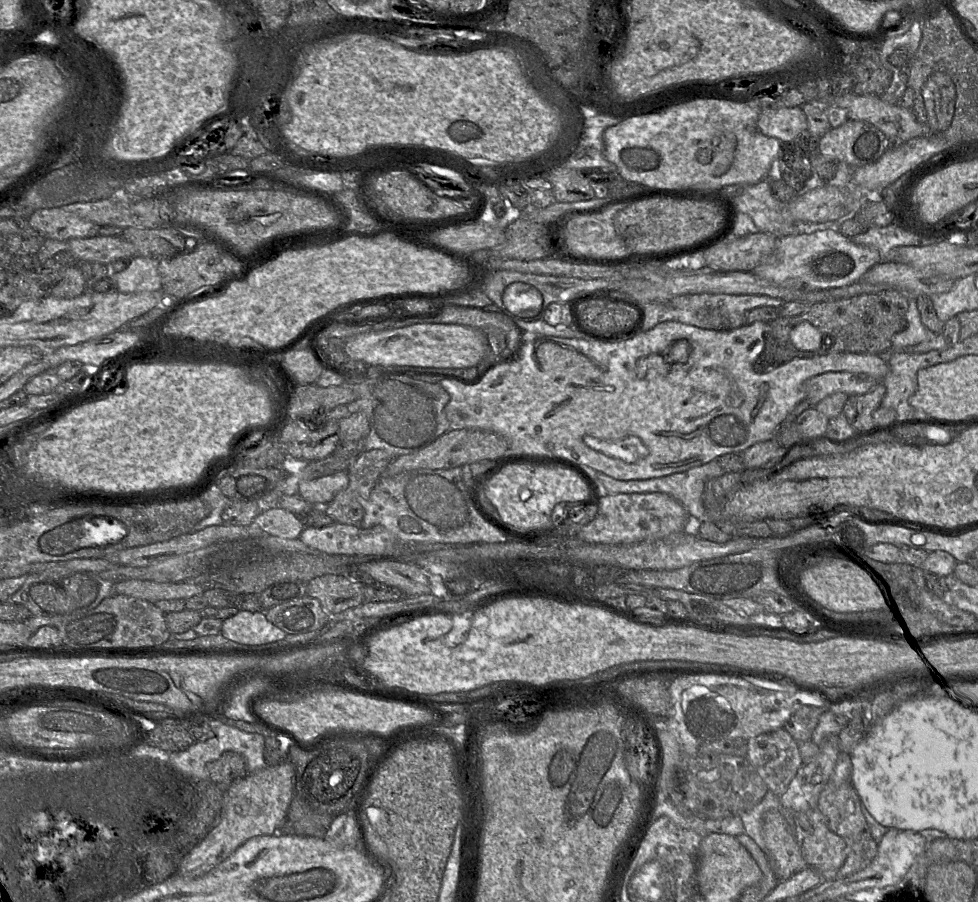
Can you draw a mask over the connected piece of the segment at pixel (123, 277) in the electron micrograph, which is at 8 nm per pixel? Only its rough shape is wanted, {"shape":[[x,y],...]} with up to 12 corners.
{"shape":[[135,256],[111,273],[122,293],[162,290],[159,260]]}

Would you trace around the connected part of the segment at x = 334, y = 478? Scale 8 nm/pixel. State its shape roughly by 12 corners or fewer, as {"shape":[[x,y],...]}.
{"shape":[[347,471],[302,480],[298,494],[323,507],[349,484]]}

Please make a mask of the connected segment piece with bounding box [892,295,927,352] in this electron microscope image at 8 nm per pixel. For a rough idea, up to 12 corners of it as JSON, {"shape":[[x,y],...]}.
{"shape":[[908,295],[906,326],[892,338],[895,352],[919,344],[927,336],[917,296]]}

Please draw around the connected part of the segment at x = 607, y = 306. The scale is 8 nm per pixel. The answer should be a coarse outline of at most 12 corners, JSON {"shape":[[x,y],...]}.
{"shape":[[592,299],[578,318],[593,332],[631,329],[637,312],[624,303]]}

